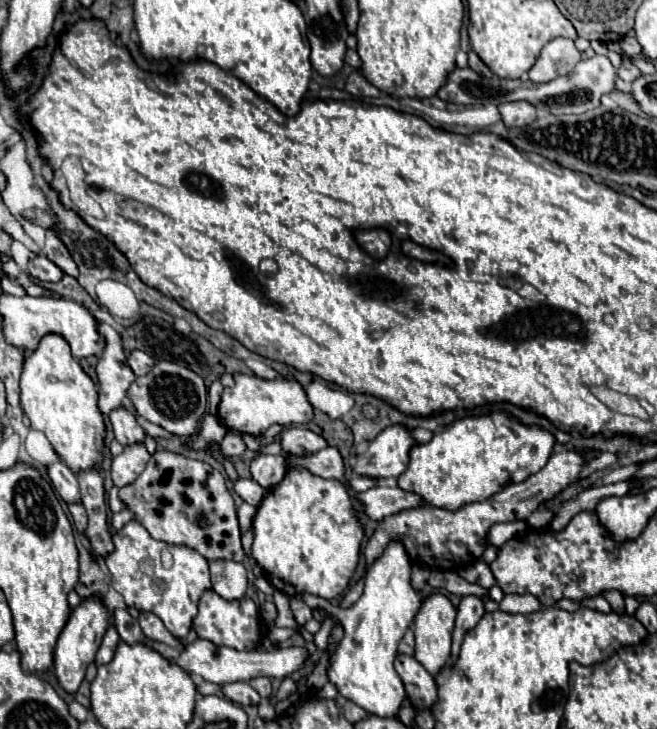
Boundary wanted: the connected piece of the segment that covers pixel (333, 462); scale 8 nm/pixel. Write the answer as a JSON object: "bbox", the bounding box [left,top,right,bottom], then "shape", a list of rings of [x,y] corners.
{"bbox":[287,448,345,480],"shape":[[[325,448],[315,452],[313,456],[305,458],[287,458],[287,466],[305,466],[309,472],[321,478],[335,478],[335,480],[345,480],[345,464],[343,456],[339,454],[337,448]]]}

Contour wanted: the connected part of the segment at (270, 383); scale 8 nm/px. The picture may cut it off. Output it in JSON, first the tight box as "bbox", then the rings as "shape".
{"bbox":[217,374,313,438],"shape":[[[233,374],[233,378],[235,378],[235,386],[223,390],[217,410],[219,422],[225,428],[259,438],[271,424],[289,426],[289,424],[307,424],[309,420],[313,420],[313,406],[307,400],[307,394],[297,380],[289,376],[265,380],[249,374]]]}

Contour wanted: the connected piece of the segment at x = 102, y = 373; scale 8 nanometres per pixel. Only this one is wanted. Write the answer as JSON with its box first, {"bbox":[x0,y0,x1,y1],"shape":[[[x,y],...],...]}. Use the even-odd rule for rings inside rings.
{"bbox":[97,322,135,414],"shape":[[[99,322],[99,332],[107,342],[105,352],[97,364],[97,378],[101,386],[99,410],[103,414],[109,414],[113,408],[121,406],[121,400],[131,382],[135,380],[135,374],[129,368],[127,358],[123,354],[119,332],[103,322]]]}

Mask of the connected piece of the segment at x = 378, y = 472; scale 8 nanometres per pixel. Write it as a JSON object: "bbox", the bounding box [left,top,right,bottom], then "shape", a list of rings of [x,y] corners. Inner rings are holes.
{"bbox":[353,426,415,478],"shape":[[[389,426],[369,444],[365,454],[357,456],[353,470],[365,476],[399,478],[409,464],[409,452],[415,444],[407,426]]]}

